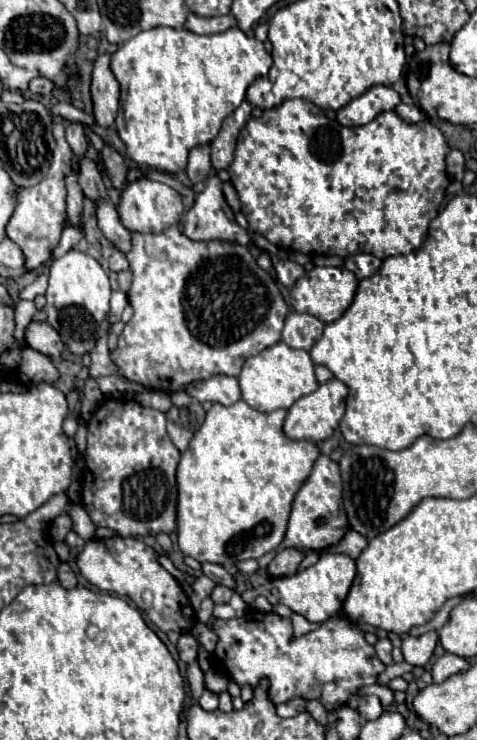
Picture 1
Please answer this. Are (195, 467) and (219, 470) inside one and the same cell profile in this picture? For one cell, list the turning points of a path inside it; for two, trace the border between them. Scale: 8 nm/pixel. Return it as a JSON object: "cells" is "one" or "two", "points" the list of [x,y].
{"cells":"one","points":[[207,469]]}

